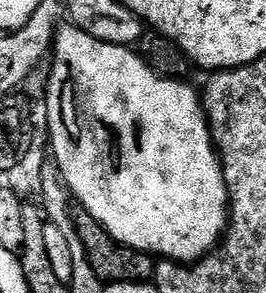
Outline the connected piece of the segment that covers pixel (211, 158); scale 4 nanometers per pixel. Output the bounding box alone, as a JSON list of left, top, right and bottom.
[44,24,229,264]

